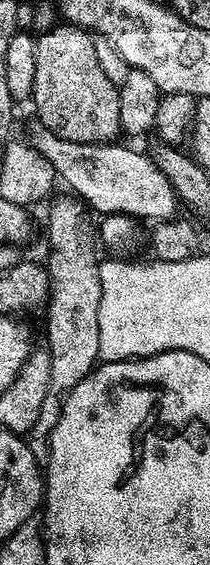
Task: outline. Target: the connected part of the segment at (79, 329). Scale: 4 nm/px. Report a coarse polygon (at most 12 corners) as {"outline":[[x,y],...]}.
{"outline":[[49,210],[51,384],[27,435],[48,463],[66,393],[100,359],[99,230]]}

